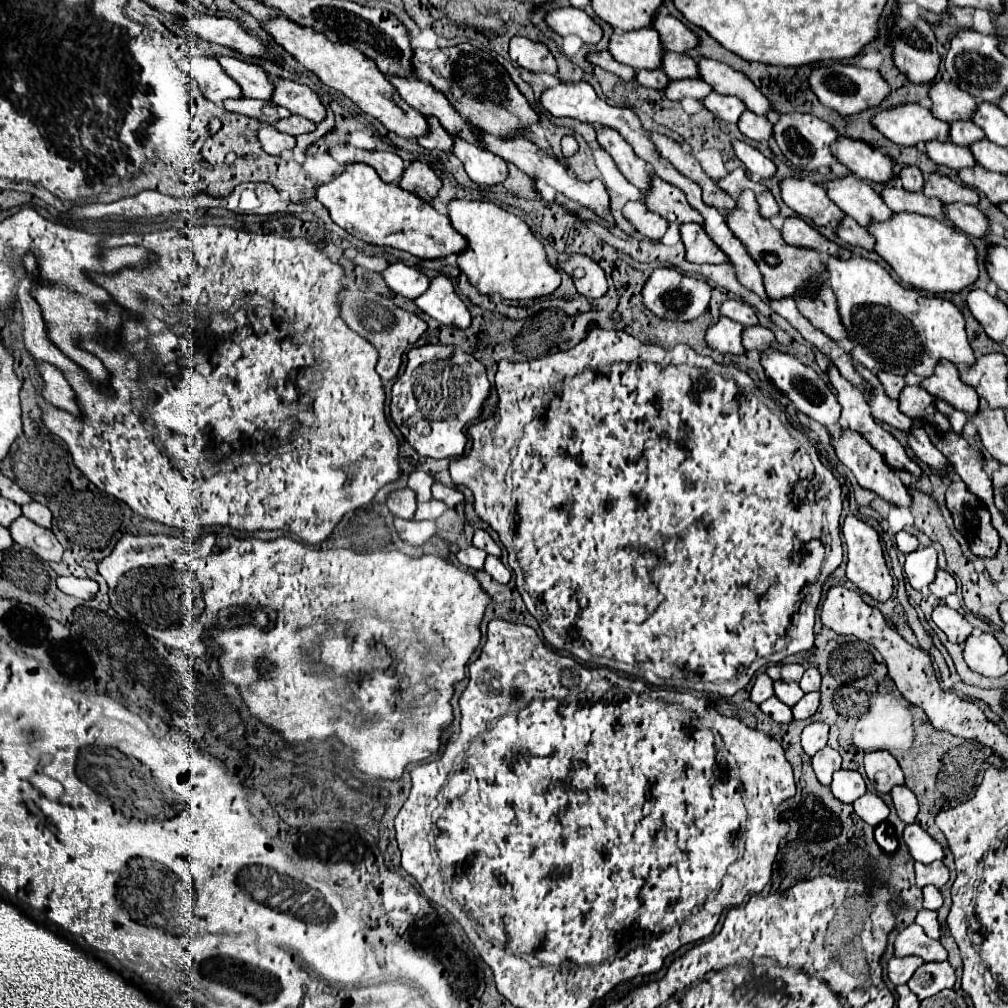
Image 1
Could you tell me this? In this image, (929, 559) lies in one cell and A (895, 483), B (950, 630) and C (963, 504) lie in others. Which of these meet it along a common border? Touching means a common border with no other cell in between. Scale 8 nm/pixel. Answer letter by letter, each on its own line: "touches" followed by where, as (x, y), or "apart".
A: apart
B: apart
C: apart

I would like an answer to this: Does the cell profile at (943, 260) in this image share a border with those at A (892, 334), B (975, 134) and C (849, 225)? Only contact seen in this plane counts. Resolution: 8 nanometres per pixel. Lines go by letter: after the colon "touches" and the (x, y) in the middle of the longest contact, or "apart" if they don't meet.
A: touches (911, 286)
B: apart
C: touches (873, 238)

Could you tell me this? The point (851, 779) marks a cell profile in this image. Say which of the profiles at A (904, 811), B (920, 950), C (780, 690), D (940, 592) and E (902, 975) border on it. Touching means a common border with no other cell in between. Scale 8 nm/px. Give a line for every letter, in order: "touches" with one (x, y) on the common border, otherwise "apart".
A: apart
B: apart
C: apart
D: apart
E: apart

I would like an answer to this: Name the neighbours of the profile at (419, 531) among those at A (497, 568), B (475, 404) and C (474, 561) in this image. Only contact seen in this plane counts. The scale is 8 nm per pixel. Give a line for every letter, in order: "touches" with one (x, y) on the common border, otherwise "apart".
A: apart
B: apart
C: apart

